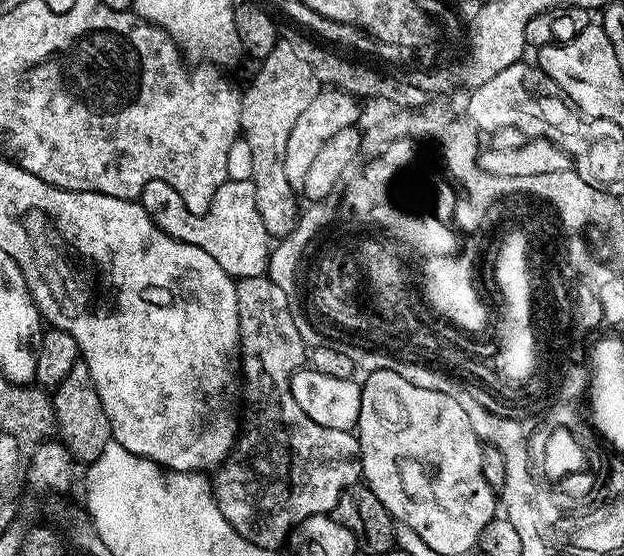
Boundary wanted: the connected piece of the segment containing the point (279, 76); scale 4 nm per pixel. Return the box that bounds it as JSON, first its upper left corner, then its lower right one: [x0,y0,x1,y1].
[241,40,320,239]

